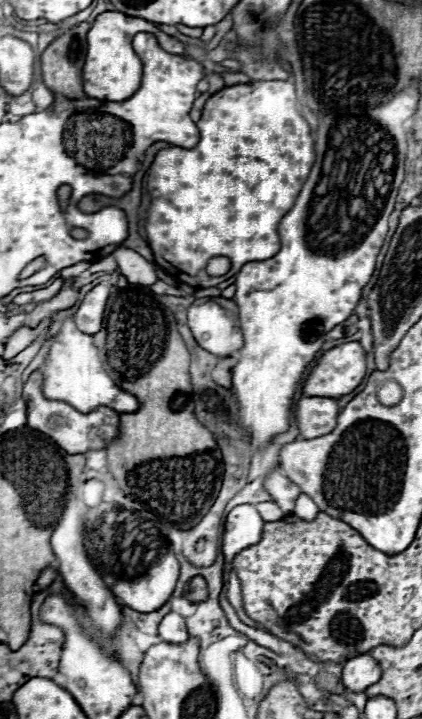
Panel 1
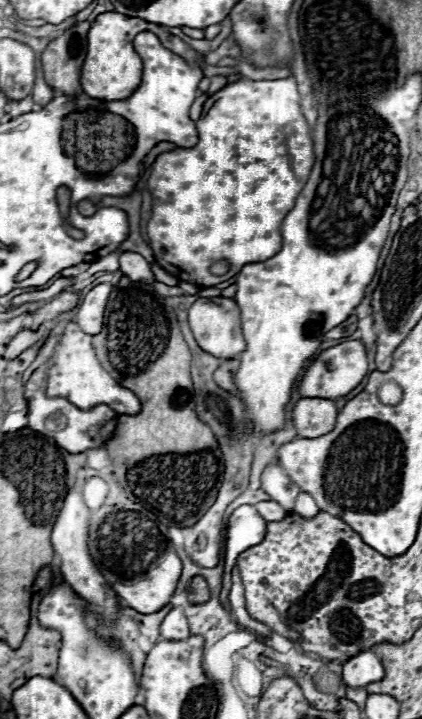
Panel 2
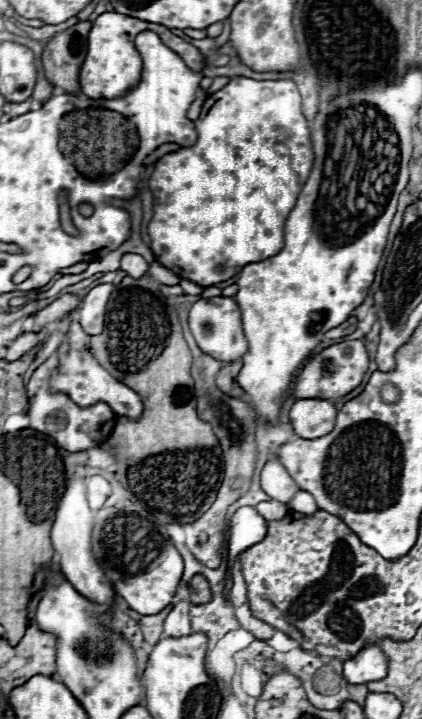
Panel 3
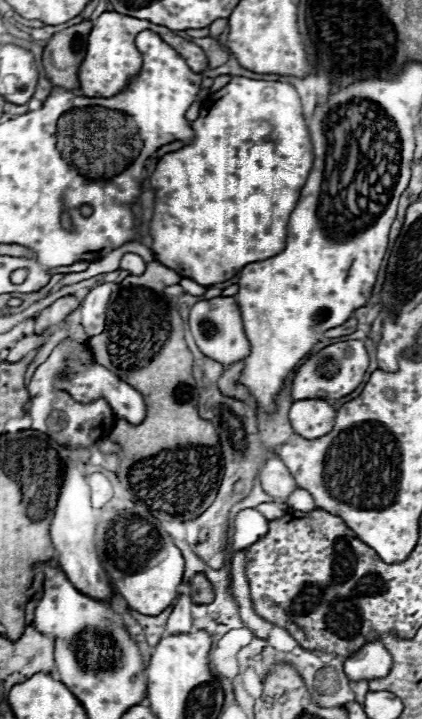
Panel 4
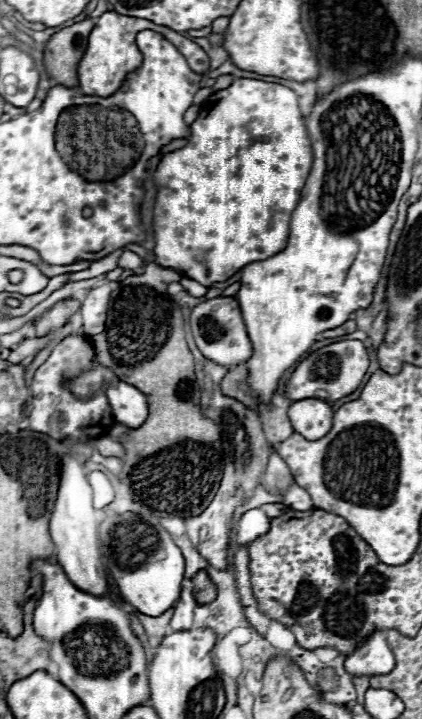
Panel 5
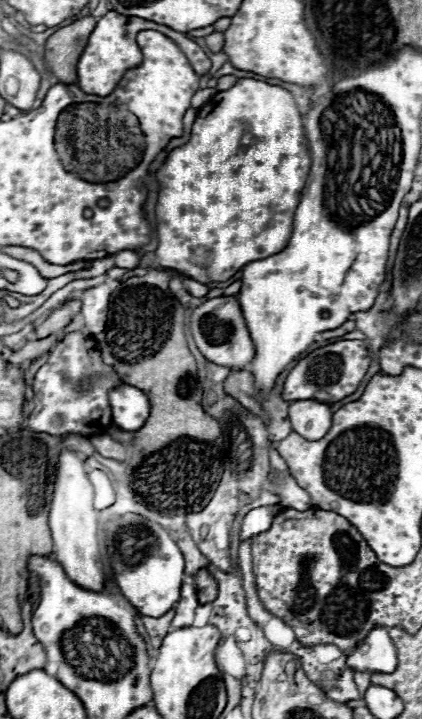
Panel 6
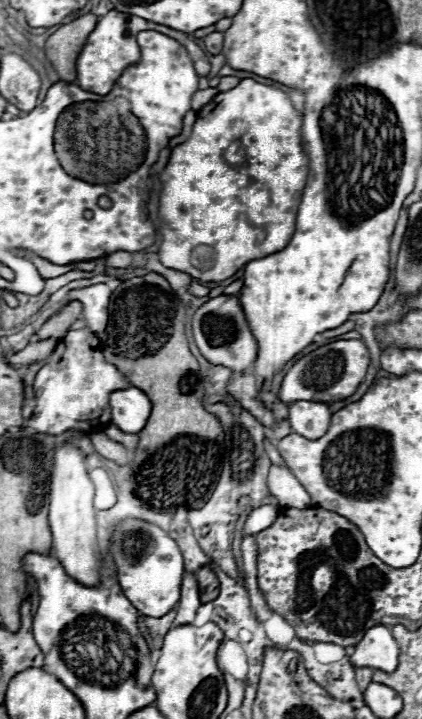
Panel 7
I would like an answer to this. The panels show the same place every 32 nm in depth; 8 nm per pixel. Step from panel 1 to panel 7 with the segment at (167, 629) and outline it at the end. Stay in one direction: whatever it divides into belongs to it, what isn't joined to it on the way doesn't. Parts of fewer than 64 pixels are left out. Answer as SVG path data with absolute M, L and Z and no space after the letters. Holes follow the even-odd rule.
M186 574L184 582L182 582L182 598L178 602L176 608L176 618L174 618L174 626L180 624L192 624L196 608L200 606L200 598L198 598L198 584L196 584L196 576L194 574Z

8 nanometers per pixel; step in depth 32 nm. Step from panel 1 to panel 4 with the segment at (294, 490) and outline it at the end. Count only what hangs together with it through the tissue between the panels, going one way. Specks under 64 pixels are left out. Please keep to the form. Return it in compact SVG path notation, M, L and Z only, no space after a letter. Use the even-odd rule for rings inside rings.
M270 456L260 472L260 482L266 494L276 498L278 502L286 502L288 496L296 490L296 482L290 476L288 468L282 464L278 456Z

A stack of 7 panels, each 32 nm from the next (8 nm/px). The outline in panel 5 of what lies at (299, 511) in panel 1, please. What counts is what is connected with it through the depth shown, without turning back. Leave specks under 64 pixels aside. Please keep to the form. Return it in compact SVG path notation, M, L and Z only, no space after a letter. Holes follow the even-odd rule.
M292 484L290 490L284 494L284 504L286 504L288 508L300 510L300 512L306 512L306 510L312 510L312 508L314 508L310 494L308 494L304 488L296 486L296 484Z

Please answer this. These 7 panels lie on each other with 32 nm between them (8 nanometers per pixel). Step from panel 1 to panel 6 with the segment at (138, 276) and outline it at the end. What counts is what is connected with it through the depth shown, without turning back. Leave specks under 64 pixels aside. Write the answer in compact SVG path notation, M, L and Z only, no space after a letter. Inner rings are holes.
M122 250L120 254L116 254L116 266L118 268L128 268L128 270L134 270L140 266L140 258L136 252L132 250Z

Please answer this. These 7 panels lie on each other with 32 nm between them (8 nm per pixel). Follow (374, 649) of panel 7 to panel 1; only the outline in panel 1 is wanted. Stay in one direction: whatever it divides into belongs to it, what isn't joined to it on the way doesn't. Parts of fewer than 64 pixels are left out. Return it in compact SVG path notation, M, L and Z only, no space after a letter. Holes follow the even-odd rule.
M360 654L344 664L342 684L350 692L364 692L380 680L380 668L370 654Z

